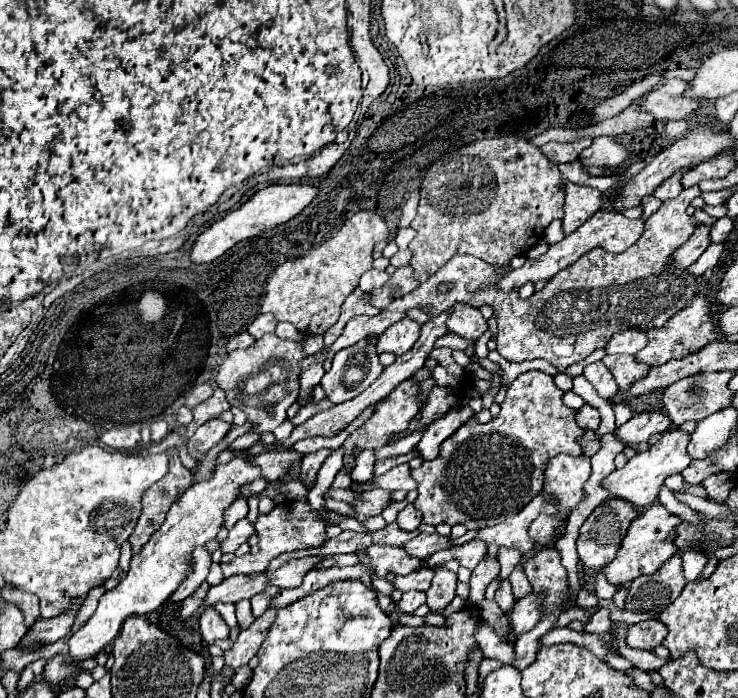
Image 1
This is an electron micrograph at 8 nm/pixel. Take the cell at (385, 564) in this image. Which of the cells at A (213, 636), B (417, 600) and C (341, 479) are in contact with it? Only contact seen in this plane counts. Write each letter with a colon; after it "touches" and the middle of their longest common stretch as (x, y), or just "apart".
A: apart
B: apart
C: apart

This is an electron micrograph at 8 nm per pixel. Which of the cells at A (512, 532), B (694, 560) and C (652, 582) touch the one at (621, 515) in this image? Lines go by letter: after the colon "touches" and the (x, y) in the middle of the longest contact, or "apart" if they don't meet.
A: apart
B: apart
C: apart

